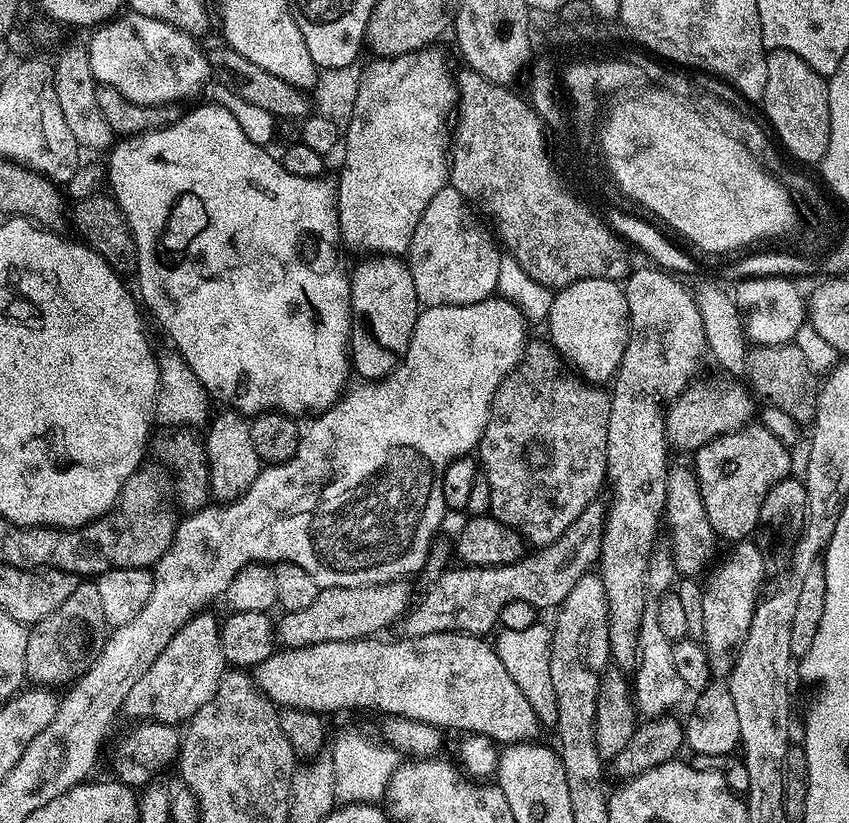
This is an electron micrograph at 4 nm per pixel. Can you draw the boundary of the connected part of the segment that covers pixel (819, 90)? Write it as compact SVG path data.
M771 49L766 62L766 90L762 107L780 139L776 139L779 147L804 164L819 165L830 146L828 80L806 66L798 54L790 54L790 50Z

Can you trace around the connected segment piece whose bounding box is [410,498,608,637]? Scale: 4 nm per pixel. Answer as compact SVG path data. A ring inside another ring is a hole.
M603 499L592 501L586 510L556 541L541 547L537 556L525 555L514 564L497 568L470 568L462 566L458 572L445 570L434 580L432 592L420 606L413 609L412 636L425 636L435 632L467 632L469 636L483 637L496 624L507 604L521 600L532 608L559 609L561 602L578 586L582 577L597 567L608 525L608 508Z

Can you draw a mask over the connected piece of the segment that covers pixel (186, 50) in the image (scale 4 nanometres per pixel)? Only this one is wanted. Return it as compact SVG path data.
M131 10L117 15L106 24L101 24L87 37L88 53L90 54L90 68L94 70L97 85L105 84L126 98L130 102L139 104L174 104L184 101L186 96L192 96L208 80L210 76L210 56L207 51L200 49L195 35L176 28L172 24L162 22L158 18L146 18L142 14Z

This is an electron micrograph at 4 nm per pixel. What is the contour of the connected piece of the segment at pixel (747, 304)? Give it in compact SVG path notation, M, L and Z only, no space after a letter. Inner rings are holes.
M764 276L760 279L741 280L735 285L734 299L737 307L743 313L744 330L747 339L753 345L758 344L790 344L793 343L798 330L806 322L806 296L800 293L795 279L787 276Z

